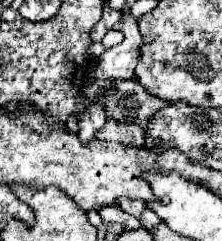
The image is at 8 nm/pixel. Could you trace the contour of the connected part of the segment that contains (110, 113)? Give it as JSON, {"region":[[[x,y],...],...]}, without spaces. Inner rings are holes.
{"region":[[[136,78],[116,82],[116,86],[112,86],[112,94],[104,98],[106,118],[116,122],[136,122],[136,126],[142,130],[148,126],[148,118],[152,118],[152,114],[164,106],[168,106],[168,102],[148,94],[148,90],[144,90]]]}

